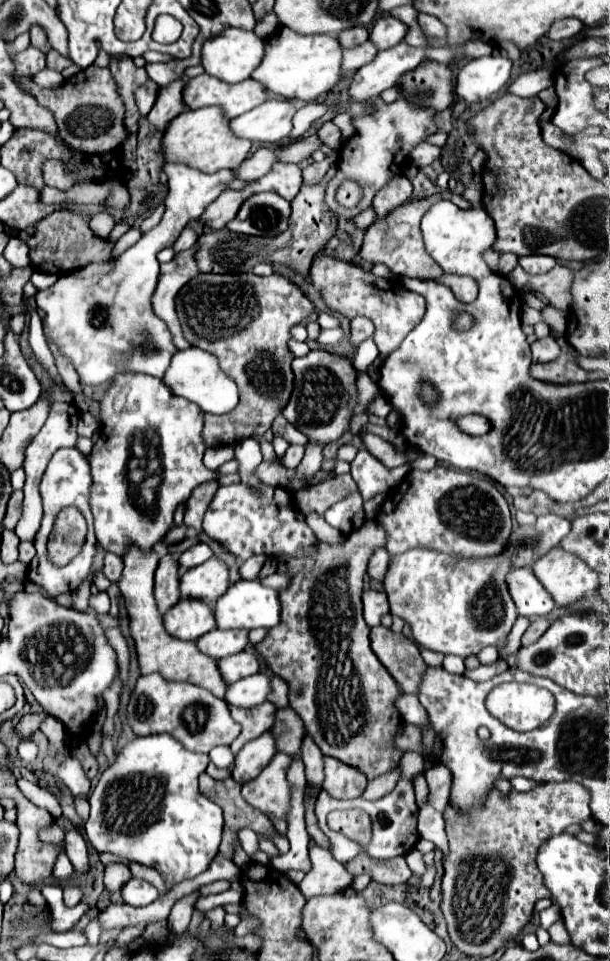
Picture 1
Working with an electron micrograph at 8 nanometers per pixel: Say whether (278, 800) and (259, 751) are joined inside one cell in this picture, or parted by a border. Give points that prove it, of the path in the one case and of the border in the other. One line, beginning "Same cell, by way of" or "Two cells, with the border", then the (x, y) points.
Two cells, with the border (242, 784), (247, 783), (247, 781), (252, 781), (271, 762), (271, 759), (273, 759), (273, 757), (278, 752)

